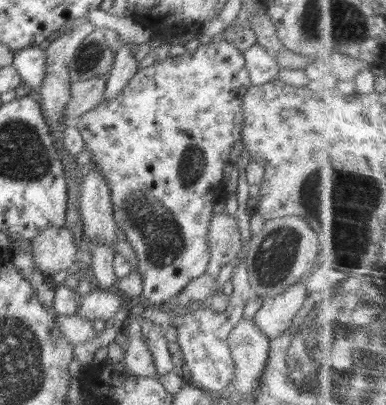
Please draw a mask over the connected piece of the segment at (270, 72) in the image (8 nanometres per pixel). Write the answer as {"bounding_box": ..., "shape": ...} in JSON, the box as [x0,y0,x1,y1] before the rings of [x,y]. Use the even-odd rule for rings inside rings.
{"bounding_box":[244,43,279,85],"shape":[[[259,43],[250,46],[244,53],[246,67],[253,85],[267,84],[277,79],[279,64]]]}

